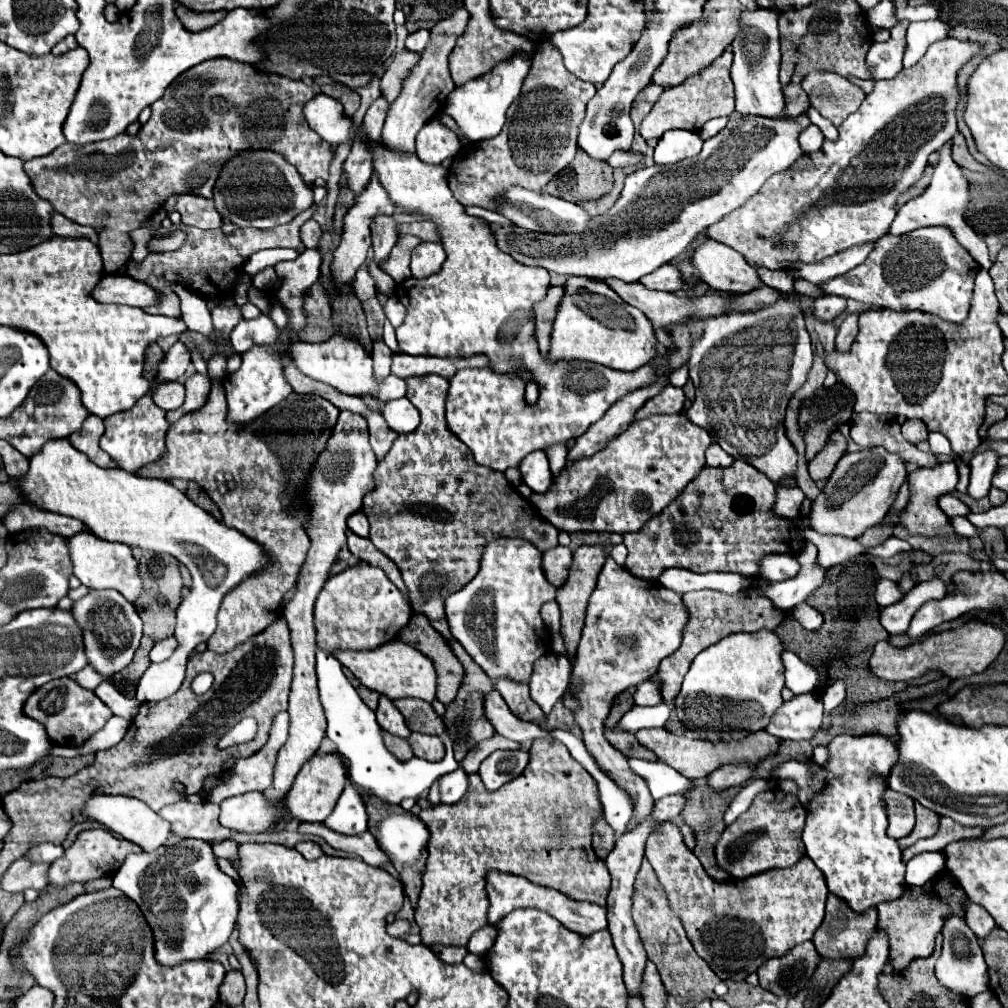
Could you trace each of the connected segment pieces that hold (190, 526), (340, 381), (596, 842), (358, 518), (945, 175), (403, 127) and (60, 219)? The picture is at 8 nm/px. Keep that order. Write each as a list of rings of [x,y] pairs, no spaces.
[[[64,440],[48,442],[48,446],[30,460],[30,470],[18,486],[24,490],[24,498],[28,498],[30,504],[78,518],[92,534],[106,542],[172,554],[190,570],[194,584],[176,612],[178,622],[174,636],[180,646],[168,660],[148,666],[136,686],[138,702],[164,700],[180,688],[188,656],[216,630],[216,612],[224,596],[252,574],[266,572],[274,562],[266,548],[218,522],[170,482],[140,478],[120,468],[102,470]]]
[[[338,330],[326,342],[320,342],[320,344],[292,342],[290,350],[292,350],[292,362],[306,376],[310,376],[310,378],[314,378],[318,382],[324,382],[324,384],[336,388],[342,394],[360,396],[360,398],[362,396],[372,396],[380,404],[386,404],[390,400],[406,396],[406,380],[398,378],[396,374],[390,374],[390,376],[378,380],[374,376],[374,372],[372,372],[372,358],[370,358],[370,354],[364,350],[364,346],[358,340],[354,340],[344,330]]]
[[[606,820],[596,822],[594,834],[592,834],[592,848],[594,848],[594,852],[596,852],[596,856],[598,856],[600,860],[604,860],[604,858],[610,854],[614,842],[616,842],[616,838],[614,838],[614,832],[612,832],[612,828],[608,826],[608,822],[606,822]]]
[[[362,512],[352,514],[352,518],[348,518],[348,530],[360,538],[368,538],[368,518],[364,518]]]
[[[950,142],[942,146],[940,150],[940,162],[932,174],[932,182],[930,186],[916,198],[908,200],[904,206],[900,206],[894,222],[890,224],[890,230],[888,234],[894,234],[894,236],[902,236],[902,234],[908,234],[916,228],[924,228],[924,226],[948,226],[958,242],[970,252],[970,256],[982,266],[982,268],[990,268],[992,262],[988,258],[988,248],[986,248],[986,242],[968,226],[968,222],[964,220],[964,212],[970,204],[970,194],[968,194],[968,180],[964,178],[962,174],[962,168],[956,166],[956,162],[952,162],[952,156],[950,156]]]
[[[456,10],[450,18],[436,22],[436,26],[430,30],[430,42],[428,42],[426,50],[422,52],[422,60],[414,66],[412,74],[404,80],[404,90],[392,102],[388,118],[384,122],[382,144],[388,150],[412,154],[414,140],[416,140],[416,134],[420,132],[420,128],[444,110],[444,102],[446,102],[448,94],[454,90],[454,82],[452,82],[450,70],[448,70],[448,54],[452,52],[456,38],[464,32],[466,24],[468,24],[468,12]]]
[[[54,214],[52,216],[52,230],[56,236],[62,236],[62,238],[88,238],[92,240],[94,244],[98,244],[96,240],[96,230],[94,228],[84,228],[68,218],[64,218],[62,214]]]

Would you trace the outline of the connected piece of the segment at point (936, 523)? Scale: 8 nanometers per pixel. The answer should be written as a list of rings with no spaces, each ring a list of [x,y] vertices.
[[[948,462],[948,464],[938,464],[938,466],[932,466],[932,468],[918,468],[914,474],[910,474],[908,482],[910,482],[910,502],[900,516],[900,522],[912,532],[950,530],[948,516],[938,508],[938,498],[956,488],[956,482],[958,482],[956,464]]]

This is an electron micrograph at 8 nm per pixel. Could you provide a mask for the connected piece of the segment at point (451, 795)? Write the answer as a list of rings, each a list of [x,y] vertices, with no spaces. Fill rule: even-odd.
[[[458,768],[452,774],[444,774],[444,778],[440,778],[440,794],[444,804],[456,804],[466,794],[466,790],[468,774],[464,772],[464,768]]]

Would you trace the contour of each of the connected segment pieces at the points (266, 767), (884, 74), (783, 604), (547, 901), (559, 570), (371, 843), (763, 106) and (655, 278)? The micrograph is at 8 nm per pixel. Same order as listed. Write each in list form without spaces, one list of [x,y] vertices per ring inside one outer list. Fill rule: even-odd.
[[[278,714],[272,724],[268,742],[252,756],[238,758],[230,768],[230,776],[224,782],[218,782],[204,796],[206,802],[220,804],[224,798],[238,796],[250,790],[266,790],[272,784],[272,772],[276,764],[278,750],[288,738],[288,714]]]
[[[902,20],[896,30],[890,30],[890,40],[888,42],[872,42],[866,62],[872,70],[874,80],[882,78],[894,78],[902,70],[902,54],[904,54],[904,30],[906,30],[906,20]]]
[[[812,542],[804,544],[804,550],[798,554],[798,562],[802,568],[796,578],[784,582],[758,580],[760,594],[782,612],[790,612],[796,604],[804,602],[816,588],[820,588],[820,584],[824,584],[826,568],[816,566],[816,546]]]
[[[488,870],[486,872],[486,894],[488,894],[488,900],[490,900],[490,910],[488,910],[488,922],[490,924],[496,924],[504,916],[508,916],[512,910],[538,908],[538,910],[548,912],[558,922],[562,922],[566,928],[570,928],[570,930],[574,930],[574,932],[578,932],[582,936],[588,936],[588,934],[592,934],[596,930],[604,930],[608,926],[604,906],[572,900],[572,898],[564,896],[562,892],[532,884],[530,880],[526,880],[522,876],[512,876],[512,874],[504,874],[504,872],[498,872],[498,870]]]
[[[556,546],[542,554],[542,570],[548,582],[554,584],[556,588],[560,588],[566,582],[570,564],[572,564],[572,550],[566,546]]]
[[[300,824],[298,832],[322,836],[332,848],[344,850],[348,854],[356,854],[370,866],[384,868],[388,864],[388,856],[380,850],[376,838],[370,832],[364,832],[358,836],[344,836],[344,834],[332,834],[332,830],[324,830],[320,824]]]
[[[754,10],[744,12],[740,18],[740,36],[732,44],[734,62],[732,62],[732,82],[736,94],[736,112],[754,114],[766,118],[786,118],[784,116],[784,94],[778,80],[778,68],[781,64],[780,38],[778,38],[778,14],[774,10]]]
[[[660,266],[660,270],[654,270],[652,274],[646,274],[644,278],[638,280],[650,290],[664,290],[664,292],[680,292],[682,290],[682,280],[680,272],[674,266]]]

